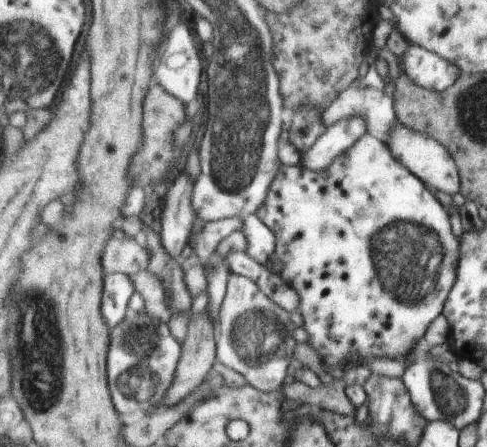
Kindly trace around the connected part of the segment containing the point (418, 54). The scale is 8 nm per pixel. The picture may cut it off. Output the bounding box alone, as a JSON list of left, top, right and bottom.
[401,44,462,92]

